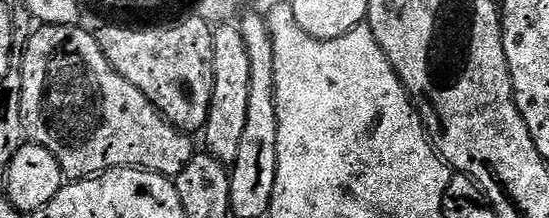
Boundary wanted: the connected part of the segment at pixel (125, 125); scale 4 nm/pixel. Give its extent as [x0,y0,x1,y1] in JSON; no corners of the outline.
[18,24,193,181]

